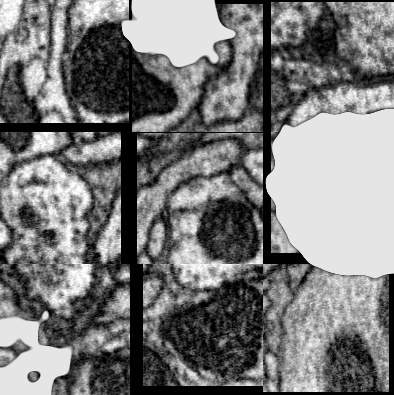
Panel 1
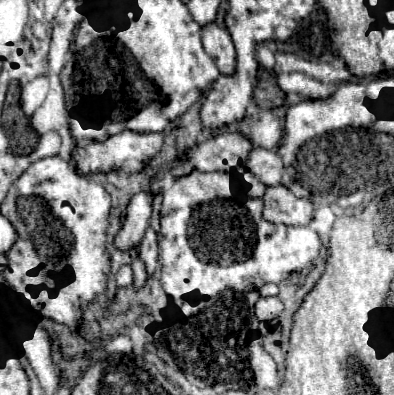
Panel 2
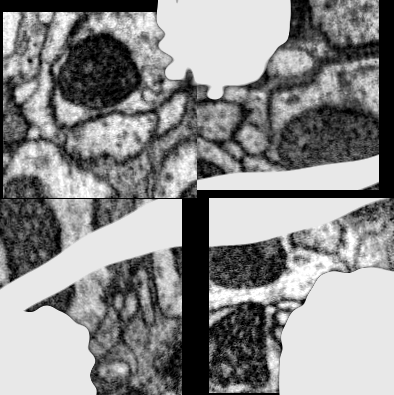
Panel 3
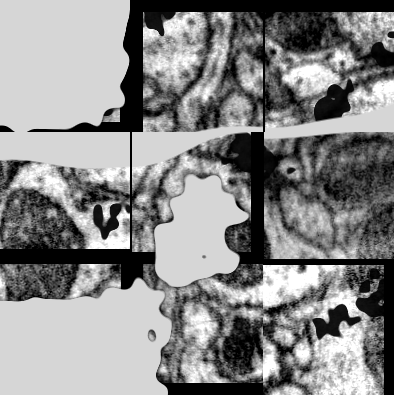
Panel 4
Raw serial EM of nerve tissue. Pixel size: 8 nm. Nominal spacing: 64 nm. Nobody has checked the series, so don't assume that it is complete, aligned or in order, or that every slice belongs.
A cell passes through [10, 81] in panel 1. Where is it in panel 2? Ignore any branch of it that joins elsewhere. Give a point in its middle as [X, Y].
[24, 139]

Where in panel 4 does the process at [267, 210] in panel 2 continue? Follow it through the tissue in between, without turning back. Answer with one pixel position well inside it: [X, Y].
[312, 219]

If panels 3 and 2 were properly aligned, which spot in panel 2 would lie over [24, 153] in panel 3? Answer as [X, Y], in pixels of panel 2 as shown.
[33, 171]

